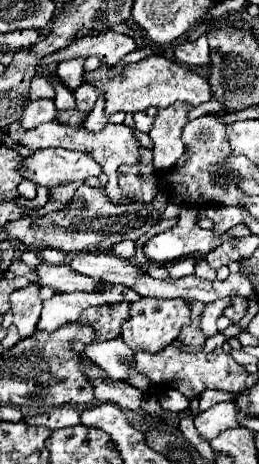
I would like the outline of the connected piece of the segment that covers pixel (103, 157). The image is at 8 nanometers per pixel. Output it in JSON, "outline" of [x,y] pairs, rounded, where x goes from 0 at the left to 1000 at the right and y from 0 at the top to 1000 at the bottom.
{"outline":[[[189,263],[174,272],[143,272],[143,276],[120,276],[120,280],[97,280],[89,289],[89,302],[81,302],[81,315],[97,315],[104,323],[158,323],[158,319],[189,319],[189,315],[236,315],[236,319],[266,319],[266,323],[320,323],[336,332],[359,332],[359,345],[382,349],[398,375],[421,379],[421,392],[405,401],[413,418],[421,418],[421,431],[436,440],[467,435],[475,431],[475,418],[467,418],[467,405],[452,397],[452,362],[467,353],[521,353],[529,349],[529,332],[537,332],[537,302],[521,297],[514,280],[490,276],[483,267],[413,267],[390,284],[344,284],[344,280],[297,280],[297,276],[274,276],[274,272],[251,272],[251,267],[228,267],[228,263]]]}

